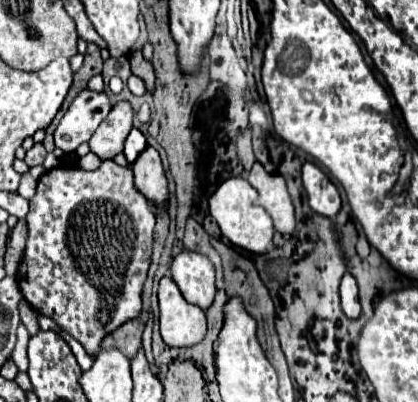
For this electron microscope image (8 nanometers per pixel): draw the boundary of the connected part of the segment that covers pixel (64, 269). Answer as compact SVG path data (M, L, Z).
M107 159L95 171L85 171L81 167L55 167L47 173L43 173L39 177L37 193L31 199L31 207L29 207L29 213L27 213L27 225L29 225L27 249L25 249L25 255L23 255L23 261L19 265L19 273L17 273L17 283L21 287L23 297L31 303L31 307L37 313L51 317L65 333L69 333L73 339L77 339L87 349L89 355L97 355L99 343L107 333L111 333L113 329L117 329L125 321L135 319L141 313L141 291L143 291L143 283L147 279L147 271L149 271L149 265L151 265L155 215L147 209L147 199L143 199L143 195L139 195L139 191L135 191L135 185L133 185L133 179L131 179L131 169L121 167L115 161Z

